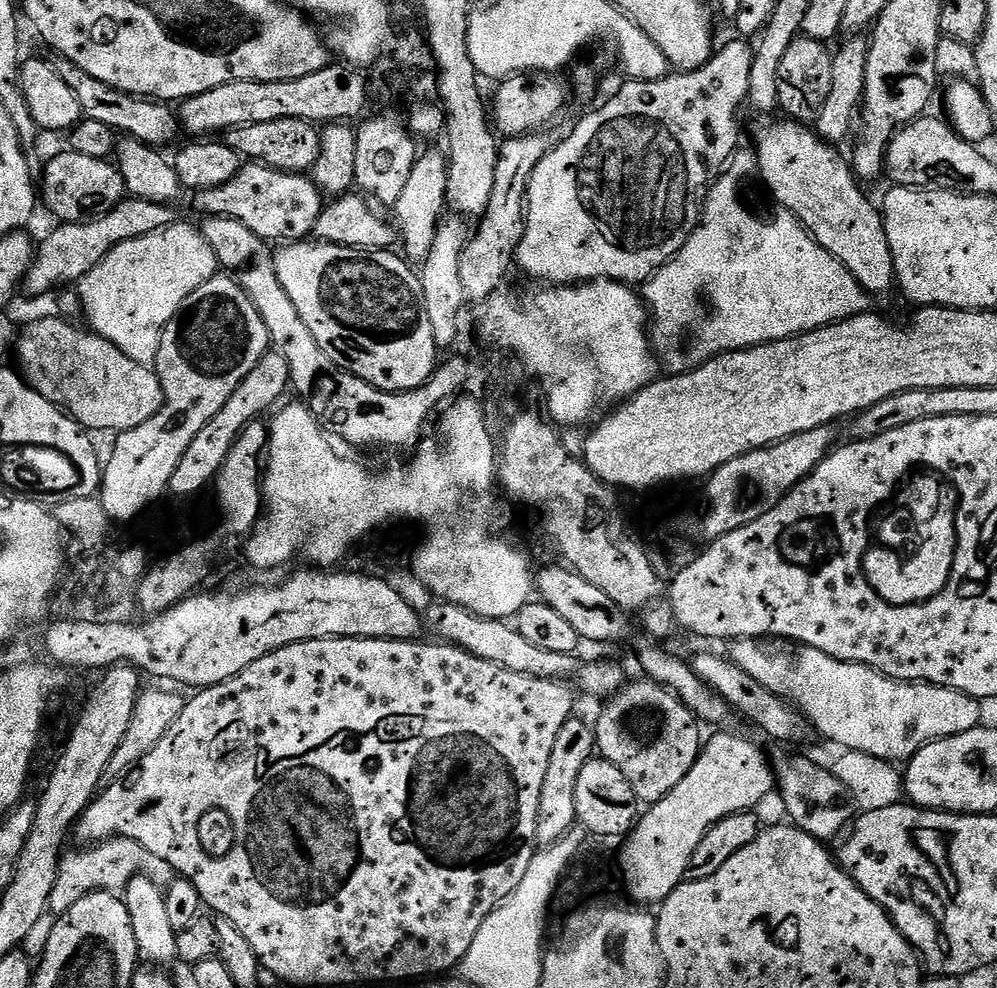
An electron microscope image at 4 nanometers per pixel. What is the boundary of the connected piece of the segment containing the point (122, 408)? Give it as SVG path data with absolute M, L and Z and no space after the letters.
M54 316L38 320L21 331L16 351L25 381L90 432L114 430L113 433L119 434L149 421L165 400L155 369L134 362L113 343L72 324L75 323Z

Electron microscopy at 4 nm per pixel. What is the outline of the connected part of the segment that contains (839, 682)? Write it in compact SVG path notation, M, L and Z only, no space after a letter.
M760 638L747 640L730 640L726 644L726 655L734 661L758 686L766 686L770 694L781 696L782 699L791 702L799 711L808 718L809 725L816 728L828 740L841 744L841 749L849 752L861 752L862 754L874 754L874 758L891 760L893 762L907 762L913 754L922 746L926 746L931 740L941 740L954 734L966 734L966 730L974 730L981 727L980 708L981 701L967 696L953 688L940 688L936 684L923 682L909 682L906 680L892 680L883 676L881 672L875 672L873 668L865 664L851 664L830 658L822 654L822 650L801 647L800 657L795 660L784 652L775 648L775 643L765 642Z

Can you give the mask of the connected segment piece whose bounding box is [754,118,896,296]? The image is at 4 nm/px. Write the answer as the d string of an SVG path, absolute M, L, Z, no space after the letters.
M780 118L777 124L768 124L756 136L754 143L756 153L756 166L759 179L768 183L772 196L779 207L790 210L803 222L809 234L817 240L842 266L846 271L860 283L865 293L880 296L883 292L893 291L896 284L896 270L894 268L894 254L890 250L888 234L889 225L884 225L885 217L881 209L876 208L864 197L860 189L857 173L851 163L839 156L837 149L823 140L811 127L797 122L791 118Z

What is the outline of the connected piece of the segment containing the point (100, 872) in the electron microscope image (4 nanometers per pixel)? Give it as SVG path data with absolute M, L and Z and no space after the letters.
M113 836L110 840L102 840L99 844L85 847L84 852L65 851L60 858L58 878L54 882L54 890L48 899L48 907L53 913L59 914L70 910L74 902L78 902L86 894L91 892L114 892L119 893L127 889L128 883L135 876L148 876L161 886L167 886L174 879L174 869L162 858L150 854L146 846L134 842L130 838Z

